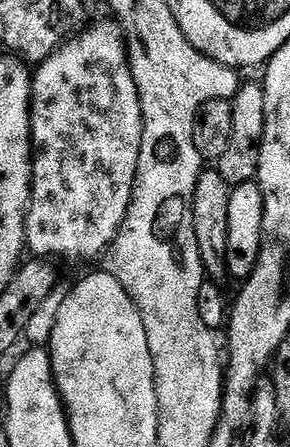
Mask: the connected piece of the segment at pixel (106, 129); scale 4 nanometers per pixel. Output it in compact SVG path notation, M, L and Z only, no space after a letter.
M92 23L86 30L78 33L51 55L48 60L34 69L31 78L31 138L33 141L33 159L31 161L31 203L27 209L26 251L35 258L48 261L68 260L71 264L83 264L86 260L95 260L103 251L114 245L119 227L125 222L131 205L131 195L135 193L137 166L141 158L143 141L143 111L139 101L139 91L131 73L127 58L127 41L118 25Z

